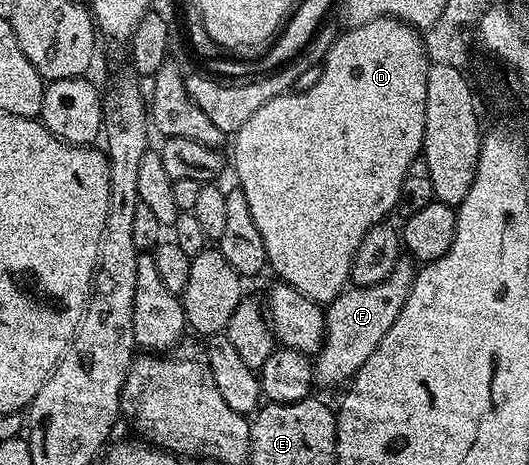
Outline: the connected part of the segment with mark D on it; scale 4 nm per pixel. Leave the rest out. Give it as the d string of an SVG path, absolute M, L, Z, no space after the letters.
M382 16L373 22L356 24L339 34L335 44L329 50L321 65L321 78L313 86L294 94L275 97L275 104L264 104L263 112L255 113L255 120L247 121L247 128L240 128L234 133L235 140L235 172L239 175L237 187L245 194L245 202L249 202L249 214L253 214L253 222L257 222L257 230L261 230L261 242L265 242L265 254L270 271L275 271L280 281L293 286L305 298L316 300L318 304L328 305L338 292L348 287L351 279L351 263L357 246L361 246L361 238L369 234L375 224L382 224L392 211L396 211L401 181L405 179L405 170L413 161L420 159L425 138L425 82L429 61L424 48L424 37L410 24L395 20L392 16Z

